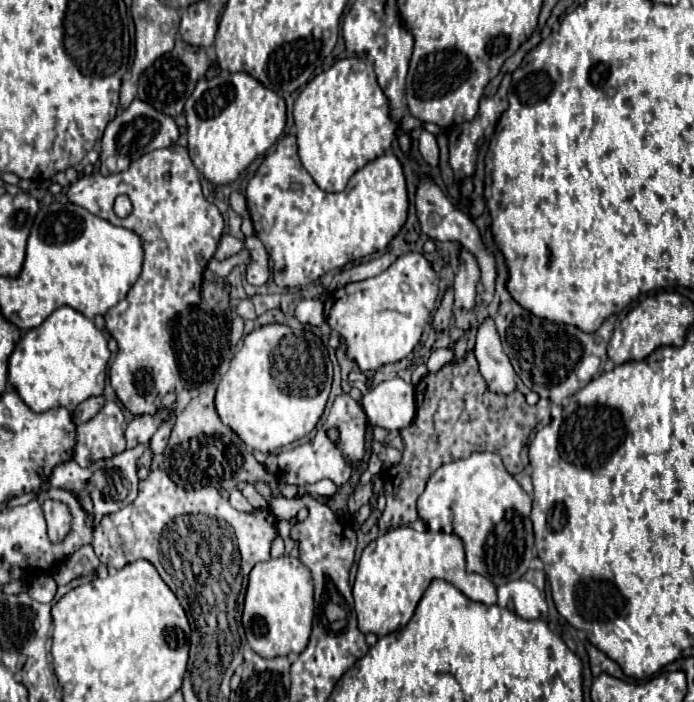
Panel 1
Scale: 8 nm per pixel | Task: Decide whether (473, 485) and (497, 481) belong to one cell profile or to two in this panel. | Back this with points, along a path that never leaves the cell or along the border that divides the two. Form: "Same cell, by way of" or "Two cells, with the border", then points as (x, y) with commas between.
Same cell, by way of (485, 485)

